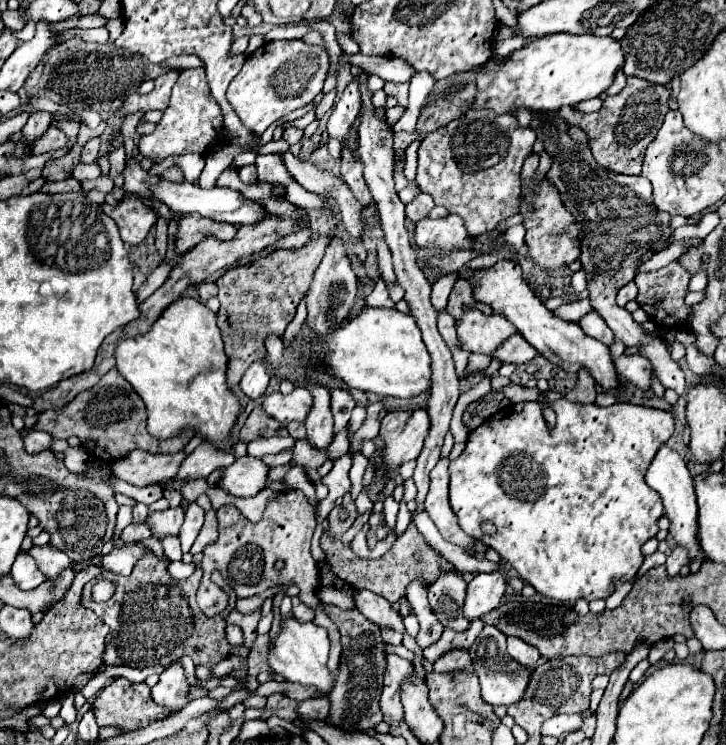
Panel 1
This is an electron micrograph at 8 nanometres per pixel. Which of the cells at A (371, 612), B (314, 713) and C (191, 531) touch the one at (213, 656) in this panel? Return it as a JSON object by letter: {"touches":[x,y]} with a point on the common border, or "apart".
{"A":"apart","B":"apart","C":"apart"}

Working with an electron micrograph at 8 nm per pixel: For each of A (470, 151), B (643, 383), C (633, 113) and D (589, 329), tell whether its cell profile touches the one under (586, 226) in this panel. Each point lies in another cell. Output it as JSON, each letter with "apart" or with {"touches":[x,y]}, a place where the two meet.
{"A":{"touches":[533,131]},"B":{"touches":[649,361]},"C":{"touches":[609,170]},"D":{"touches":[606,323]}}

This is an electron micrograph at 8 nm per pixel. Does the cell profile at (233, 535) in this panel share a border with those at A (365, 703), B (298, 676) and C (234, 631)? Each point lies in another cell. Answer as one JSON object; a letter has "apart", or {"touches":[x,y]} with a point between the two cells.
{"A":{"touches":[340,636]},"B":{"touches":[329,648]},"C":"apart"}

